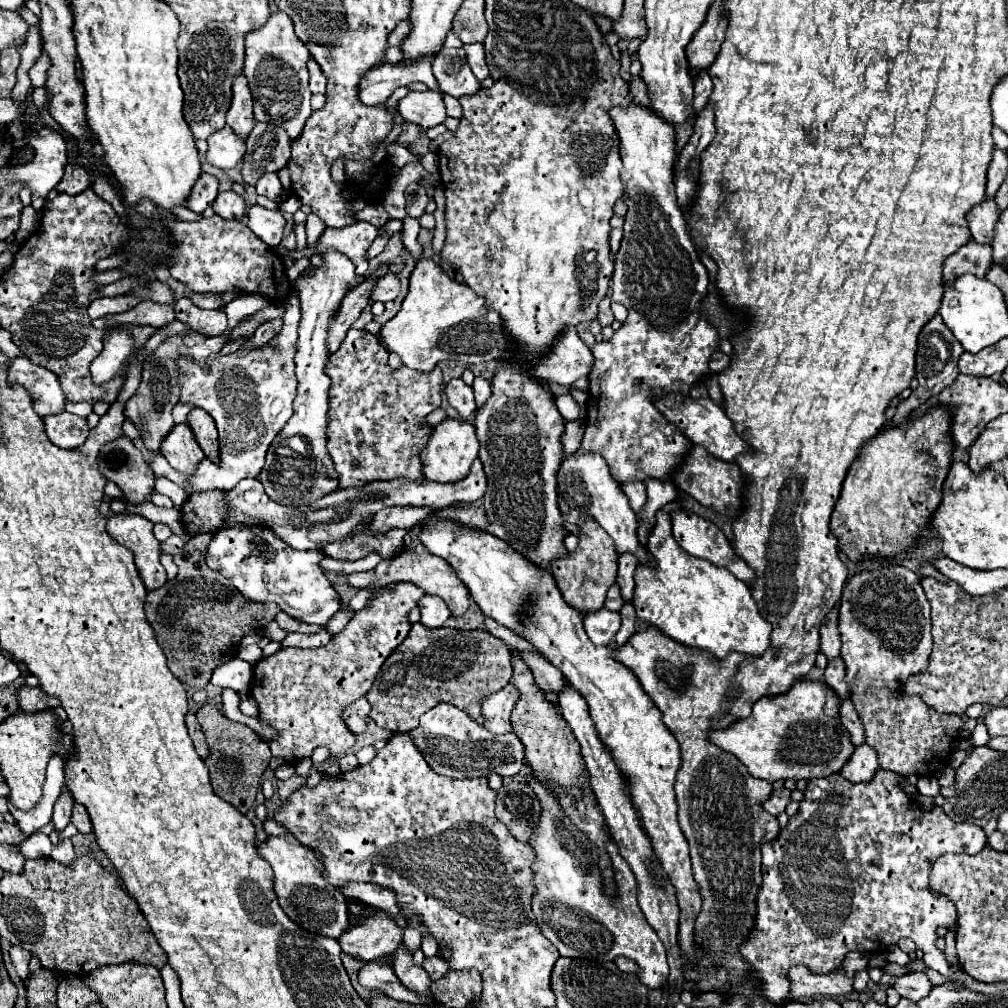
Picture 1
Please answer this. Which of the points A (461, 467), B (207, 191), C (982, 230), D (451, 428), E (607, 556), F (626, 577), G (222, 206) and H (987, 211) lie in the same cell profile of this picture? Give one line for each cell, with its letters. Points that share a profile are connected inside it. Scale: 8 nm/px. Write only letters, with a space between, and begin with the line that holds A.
A D
B
C H
E
F
G

